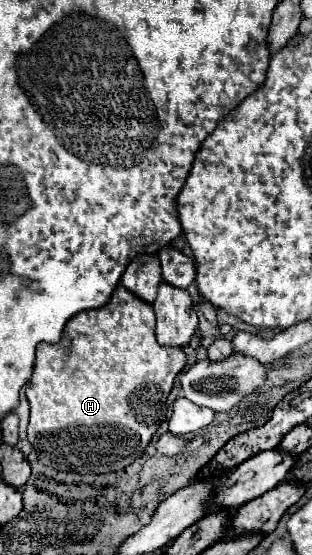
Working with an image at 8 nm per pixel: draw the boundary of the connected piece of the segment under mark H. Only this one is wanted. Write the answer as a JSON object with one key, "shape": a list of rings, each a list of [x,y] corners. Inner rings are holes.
{"shape":[[[122,285],[116,287],[112,299],[100,307],[100,309],[92,309],[92,311],[82,311],[78,315],[74,315],[66,327],[64,327],[64,335],[56,345],[48,345],[48,343],[40,343],[38,351],[36,351],[36,361],[34,361],[34,373],[32,379],[26,387],[26,397],[30,403],[30,423],[28,423],[28,441],[32,443],[32,447],[38,451],[40,463],[54,467],[58,471],[80,471],[80,473],[100,473],[100,471],[118,471],[128,467],[130,463],[134,463],[146,449],[146,445],[150,443],[152,435],[156,433],[158,425],[166,419],[166,397],[172,389],[172,383],[176,379],[176,375],[182,371],[182,367],[186,365],[186,355],[180,347],[162,347],[156,341],[154,335],[154,309],[152,305],[144,303],[142,299],[138,299],[136,295],[132,295],[130,291],[126,291]]]}

